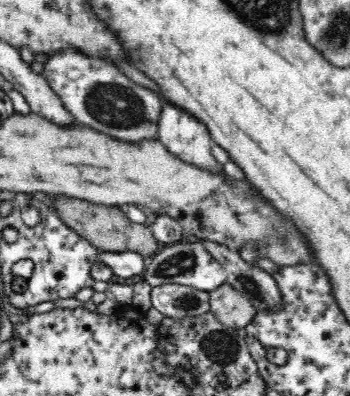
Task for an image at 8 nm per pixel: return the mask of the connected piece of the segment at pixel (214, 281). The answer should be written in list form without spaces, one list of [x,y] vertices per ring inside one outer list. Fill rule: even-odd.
[[[191,239],[187,243],[179,241],[176,244],[160,246],[159,250],[148,259],[143,276],[144,280],[153,285],[153,288],[169,283],[179,283],[208,290],[210,293],[227,282],[223,266],[207,253],[200,240],[195,239]]]

